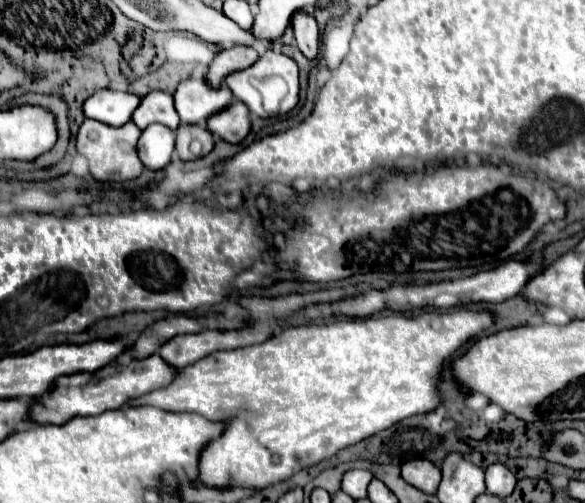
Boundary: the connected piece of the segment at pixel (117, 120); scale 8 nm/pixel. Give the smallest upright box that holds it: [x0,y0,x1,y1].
[84,90,140,126]

